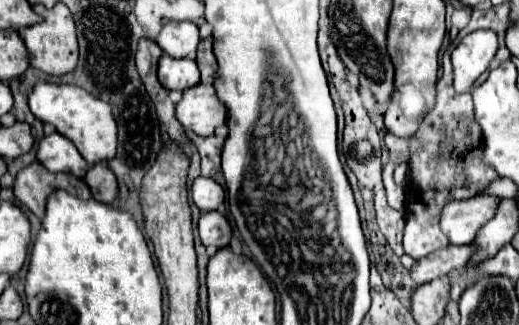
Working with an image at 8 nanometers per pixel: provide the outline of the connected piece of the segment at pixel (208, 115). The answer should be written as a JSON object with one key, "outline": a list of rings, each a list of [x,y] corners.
{"outline":[[[211,38],[201,40],[197,48],[197,62],[201,80],[183,92],[183,98],[175,106],[175,116],[185,130],[191,130],[199,136],[211,136],[213,130],[227,120],[227,110],[217,100],[213,90],[217,60],[211,50]]]}

